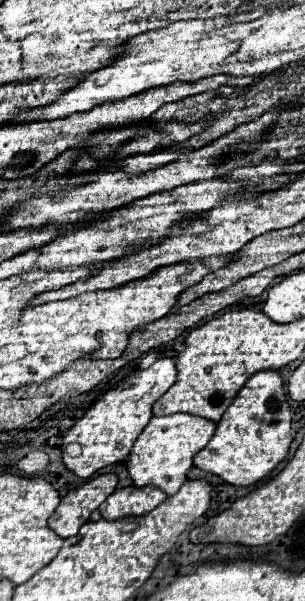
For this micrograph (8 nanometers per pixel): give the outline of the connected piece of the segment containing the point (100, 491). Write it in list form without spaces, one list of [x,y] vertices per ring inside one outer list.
[[[114,473],[98,475],[78,485],[60,501],[48,519],[48,527],[62,539],[76,535],[78,529],[90,519],[90,513],[100,507],[100,503],[116,489],[116,485],[118,477]]]

